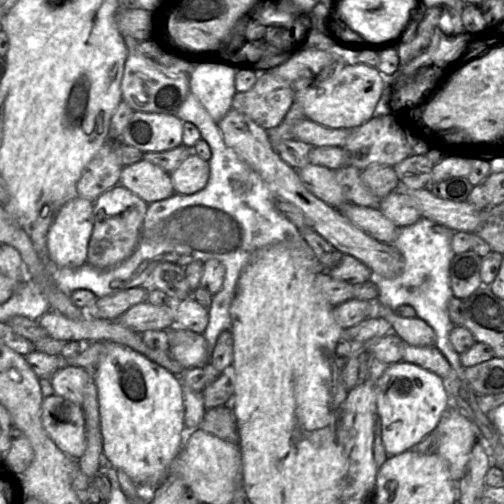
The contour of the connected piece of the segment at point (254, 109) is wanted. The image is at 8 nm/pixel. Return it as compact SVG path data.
M270 73L258 75L254 86L245 92L236 92L232 108L247 115L263 129L277 127L295 101L291 83Z

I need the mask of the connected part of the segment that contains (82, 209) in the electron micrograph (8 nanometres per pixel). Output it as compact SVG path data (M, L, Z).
M76 197L57 210L47 234L48 256L56 265L80 267L87 263L93 207L94 202Z

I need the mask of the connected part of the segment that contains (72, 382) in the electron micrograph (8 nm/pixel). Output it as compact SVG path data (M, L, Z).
M68 364L50 378L54 394L80 406L84 400L84 388L92 375L83 367Z

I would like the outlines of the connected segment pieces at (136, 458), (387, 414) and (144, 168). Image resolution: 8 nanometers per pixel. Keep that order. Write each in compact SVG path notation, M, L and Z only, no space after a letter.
M106 342L106 353L99 357L93 380L98 391L102 448L110 465L122 470L138 486L160 486L167 479L170 464L193 432L185 428L180 379L134 349Z
M400 361L387 367L375 383L381 437L389 456L411 450L435 431L451 398L442 378L415 364Z
M145 160L123 167L119 184L147 204L167 199L175 193L170 173Z

